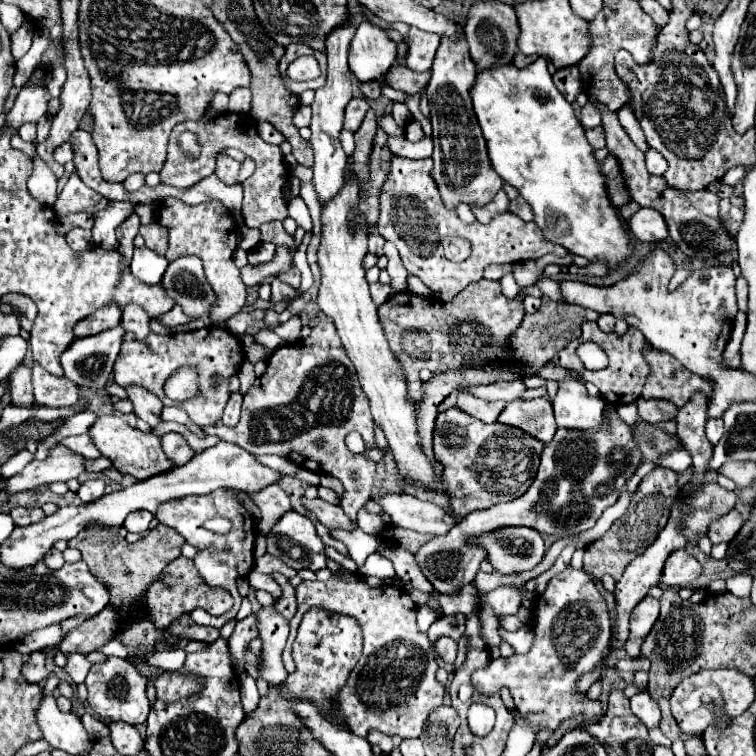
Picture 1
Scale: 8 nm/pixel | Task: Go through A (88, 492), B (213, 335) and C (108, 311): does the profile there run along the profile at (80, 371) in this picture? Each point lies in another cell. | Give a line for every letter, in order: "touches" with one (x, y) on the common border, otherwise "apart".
A: apart
B: touches (117, 357)
C: touches (99, 333)

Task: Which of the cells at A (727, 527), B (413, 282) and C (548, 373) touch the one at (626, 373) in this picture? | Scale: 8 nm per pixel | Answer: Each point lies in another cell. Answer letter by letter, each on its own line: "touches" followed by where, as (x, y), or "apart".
A: apart
B: apart
C: touches (561, 366)

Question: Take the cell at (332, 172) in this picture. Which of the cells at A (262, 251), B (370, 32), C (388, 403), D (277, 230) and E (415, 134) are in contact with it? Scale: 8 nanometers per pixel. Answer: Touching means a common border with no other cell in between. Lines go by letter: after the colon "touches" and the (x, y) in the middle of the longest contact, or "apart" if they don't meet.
A: apart
B: touches (349, 49)
C: touches (334, 196)
D: apart
E: apart

